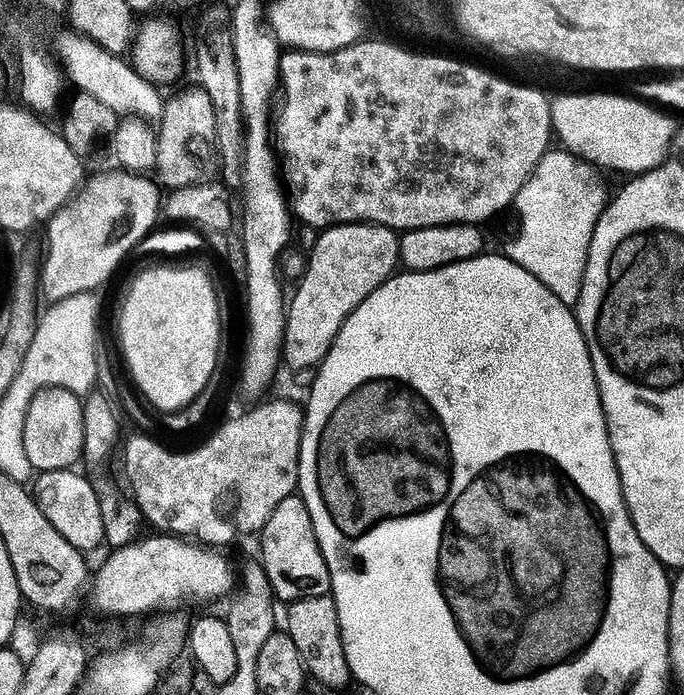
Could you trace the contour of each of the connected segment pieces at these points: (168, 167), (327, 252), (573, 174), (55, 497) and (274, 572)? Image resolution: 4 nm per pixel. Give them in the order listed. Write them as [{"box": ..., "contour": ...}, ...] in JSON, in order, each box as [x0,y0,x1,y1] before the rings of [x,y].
[{"box":[154,86,219,191],"contour":[[[193,86],[165,101],[157,131],[157,164],[154,171],[158,184],[167,191],[213,183],[219,175],[216,161],[216,114],[212,99],[202,87]]]},{"box":[282,224,401,372],"contour":[[[340,224],[336,228],[326,228],[319,233],[320,236],[316,240],[316,245],[312,248],[312,257],[308,260],[308,269],[304,272],[304,277],[300,280],[300,285],[296,288],[296,293],[291,293],[290,303],[286,308],[286,319],[284,321],[284,350],[282,353],[282,364],[286,369],[292,372],[308,372],[319,369],[320,363],[328,356],[334,342],[338,338],[338,334],[342,330],[342,326],[350,318],[350,314],[354,314],[354,310],[358,310],[358,306],[362,306],[362,302],[366,302],[366,298],[370,298],[370,294],[374,294],[374,290],[378,290],[386,281],[391,280],[397,275],[398,269],[401,267],[400,262],[400,238],[401,233],[395,232],[392,228],[387,228],[381,224]]]},{"box":[506,150,610,309],"contour":[[[550,150],[544,155],[544,161],[536,167],[536,173],[526,182],[518,194],[514,212],[520,215],[520,233],[508,244],[506,255],[522,270],[534,274],[542,286],[546,286],[561,300],[567,308],[575,309],[578,298],[582,298],[582,282],[586,274],[586,262],[590,254],[590,242],[594,230],[610,203],[610,191],[604,185],[599,171],[585,160],[567,150]]]},{"box":[34,468,105,554],"contour":[[[72,468],[40,472],[34,480],[34,497],[42,514],[62,534],[62,538],[66,538],[71,546],[83,554],[91,554],[96,547],[105,543],[102,511],[99,509],[97,485],[76,472]]]},{"box":[259,494,332,605],"contour":[[[298,494],[283,499],[269,522],[259,533],[259,563],[266,570],[266,578],[270,578],[272,595],[285,605],[302,602],[302,598],[322,598],[331,596],[332,579],[330,566],[326,566],[326,558],[322,554],[322,546],[318,546],[318,534],[314,534],[314,518],[310,518],[310,506]]]}]

